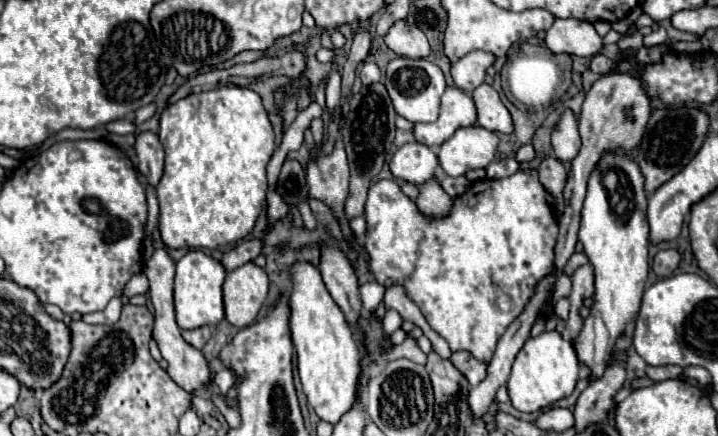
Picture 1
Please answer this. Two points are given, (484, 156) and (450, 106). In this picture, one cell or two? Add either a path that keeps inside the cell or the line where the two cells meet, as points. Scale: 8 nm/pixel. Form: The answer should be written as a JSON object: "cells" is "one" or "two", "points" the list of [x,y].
{"cells":"two","points":[[436,150],[441,144],[449,140],[457,130],[477,124]]}

